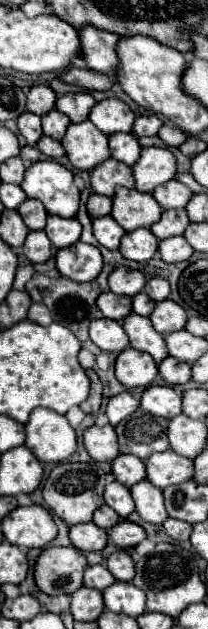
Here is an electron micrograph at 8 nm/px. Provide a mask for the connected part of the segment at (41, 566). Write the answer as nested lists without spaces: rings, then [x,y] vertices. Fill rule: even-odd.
[[[74,547],[44,549],[34,567],[34,581],[46,595],[72,595],[82,587],[86,559]]]

